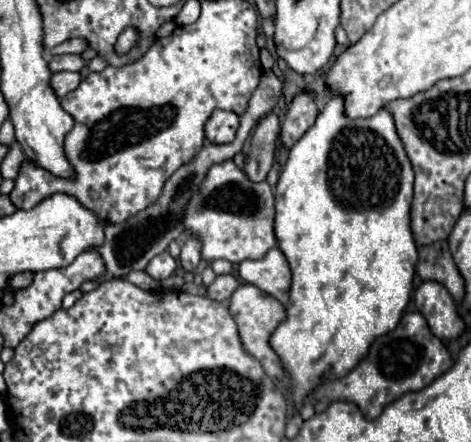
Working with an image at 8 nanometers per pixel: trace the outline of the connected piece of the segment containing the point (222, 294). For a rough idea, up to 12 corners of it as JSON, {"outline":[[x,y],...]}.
{"outline":[[218,275],[208,297],[226,303],[240,283],[234,275]]}

